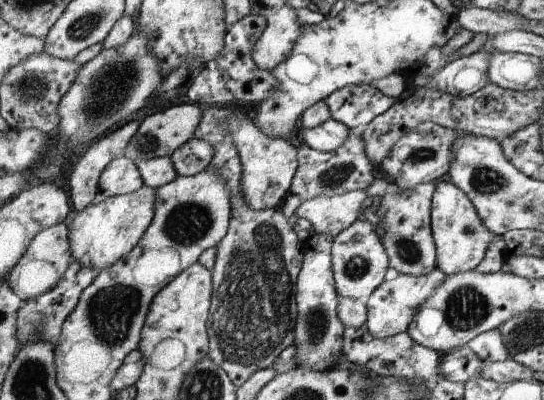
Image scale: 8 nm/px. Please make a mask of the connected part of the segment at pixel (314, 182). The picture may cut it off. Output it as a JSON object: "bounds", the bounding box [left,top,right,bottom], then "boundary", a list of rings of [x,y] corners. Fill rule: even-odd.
{"bounds":[291,135,374,202],"boundary":[[[349,135],[348,140],[335,151],[320,152],[302,144],[297,149],[299,169],[293,180],[291,192],[306,202],[319,196],[338,196],[355,190],[366,190],[374,181],[374,162],[369,157],[363,135]]]}

